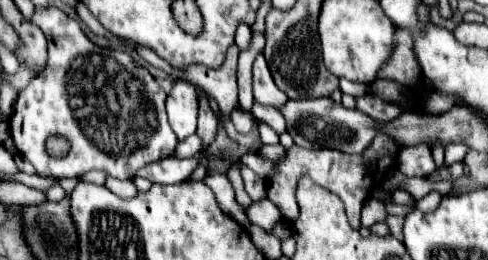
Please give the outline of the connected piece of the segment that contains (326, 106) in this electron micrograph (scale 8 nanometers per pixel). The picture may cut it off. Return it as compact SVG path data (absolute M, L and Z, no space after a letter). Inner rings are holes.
M308 98L308 100L288 100L280 110L288 122L288 132L294 142L308 150L332 148L346 154L364 154L380 130L380 124L360 110L348 110L332 98Z

